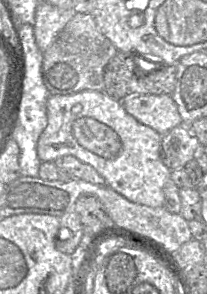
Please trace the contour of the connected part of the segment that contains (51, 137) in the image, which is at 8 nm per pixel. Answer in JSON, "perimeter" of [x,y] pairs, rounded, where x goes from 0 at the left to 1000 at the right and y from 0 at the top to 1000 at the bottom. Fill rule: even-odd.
{"perimeter":[[[411,306],[333,323],[237,323],[227,429],[184,473],[179,527],[198,551],[261,548],[314,527],[362,531],[459,571],[502,602],[517,633],[623,684],[720,704],[783,704],[797,690],[792,636],[826,588],[778,537],[783,463],[628,391],[589,340],[527,327],[507,310]]]}

